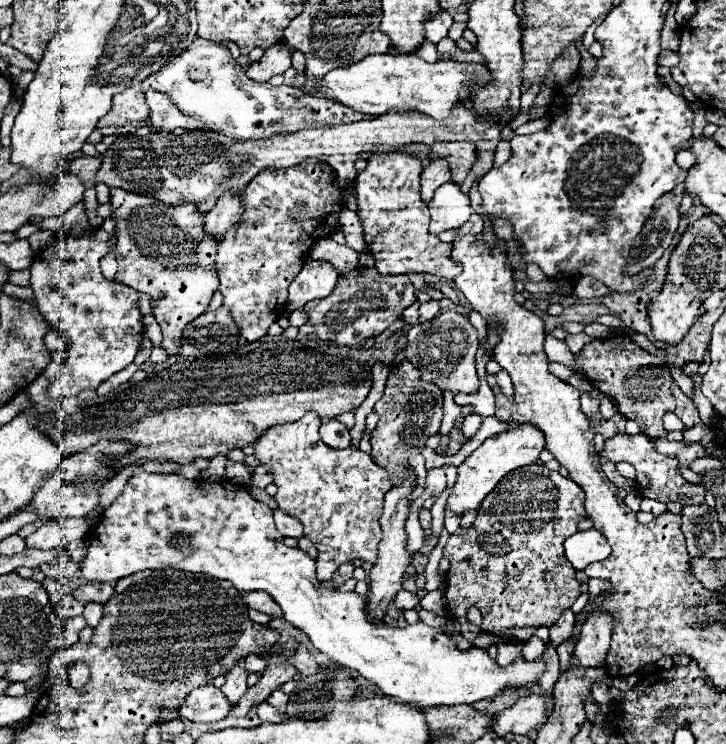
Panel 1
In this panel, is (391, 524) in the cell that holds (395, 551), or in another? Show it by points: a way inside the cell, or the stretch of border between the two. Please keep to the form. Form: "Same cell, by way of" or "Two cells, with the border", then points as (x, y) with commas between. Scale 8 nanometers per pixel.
Same cell, by way of (393, 538)

